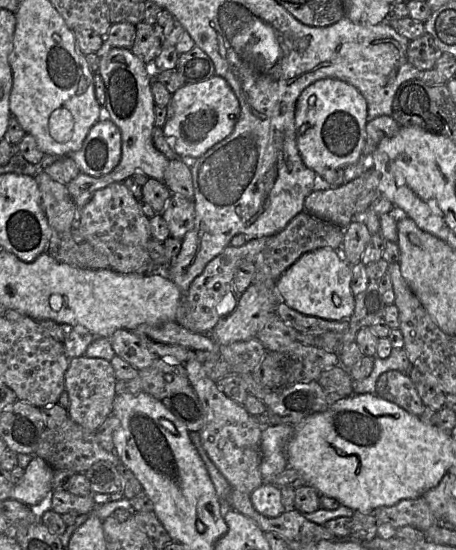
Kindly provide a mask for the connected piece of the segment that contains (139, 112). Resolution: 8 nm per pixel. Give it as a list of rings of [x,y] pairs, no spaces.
[[[106,42],[96,54],[100,57],[99,75],[103,80],[106,93],[103,108],[107,110],[111,121],[121,131],[122,155],[119,164],[111,173],[93,177],[81,172],[66,185],[78,209],[85,206],[96,191],[112,183],[123,182],[136,172],[142,172],[148,178],[163,182],[164,171],[169,163],[169,159],[153,143],[155,102],[151,91],[152,78],[147,73],[146,65],[130,49],[109,47]]]

